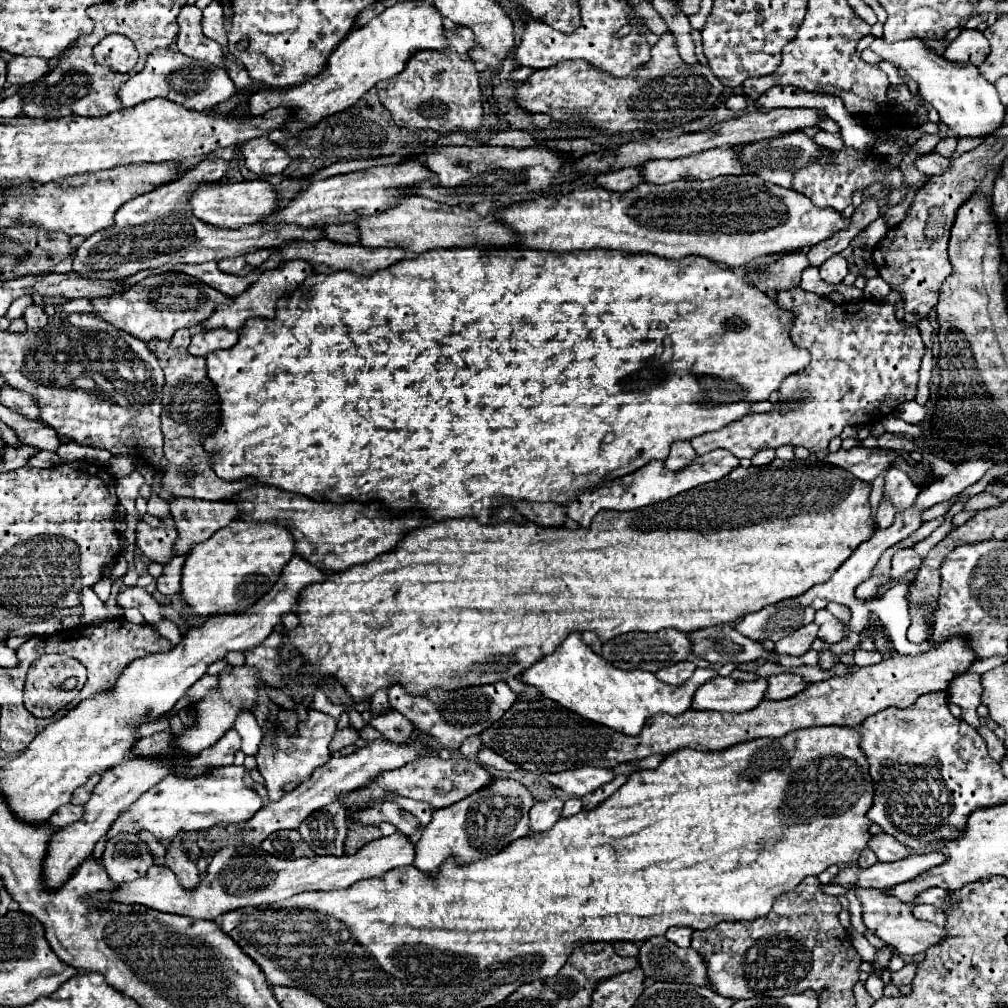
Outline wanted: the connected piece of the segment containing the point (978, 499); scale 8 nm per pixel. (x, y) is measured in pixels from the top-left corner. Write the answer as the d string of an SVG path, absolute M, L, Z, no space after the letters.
M983 492L971 497L965 504L964 510L980 510L995 507L1002 504L1005 499Z

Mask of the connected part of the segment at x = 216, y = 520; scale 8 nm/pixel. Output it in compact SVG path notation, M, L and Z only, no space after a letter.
M171 498L167 502L169 502L171 518L175 520L175 530L179 534L179 538L177 538L177 554L175 556L189 554L193 546L209 540L217 530L229 526L229 522L239 516L237 506L233 502L227 502L227 500L209 502L209 500L193 500L193 498Z

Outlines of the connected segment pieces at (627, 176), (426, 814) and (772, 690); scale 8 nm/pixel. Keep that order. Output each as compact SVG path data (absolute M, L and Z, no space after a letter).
M625 168L625 170L617 170L617 172L609 172L609 174L601 174L595 178L595 182L607 190L615 190L615 192L625 192L631 190L633 186L641 184L641 168Z
M393 796L393 798L389 798L389 800L393 800L393 802L397 802L401 808L405 808L407 812L411 812L423 826L427 826L427 822L431 820L431 814L433 814L433 806L429 806L429 804L425 804L425 802L417 802L417 800L409 800L409 798L397 798L397 796Z
M777 674L777 676L771 676L767 682L769 682L769 688L765 698L769 700L791 698L809 686L809 682L797 674Z

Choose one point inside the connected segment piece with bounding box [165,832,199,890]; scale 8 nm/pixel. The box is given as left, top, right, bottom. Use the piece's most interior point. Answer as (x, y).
(177, 859)

